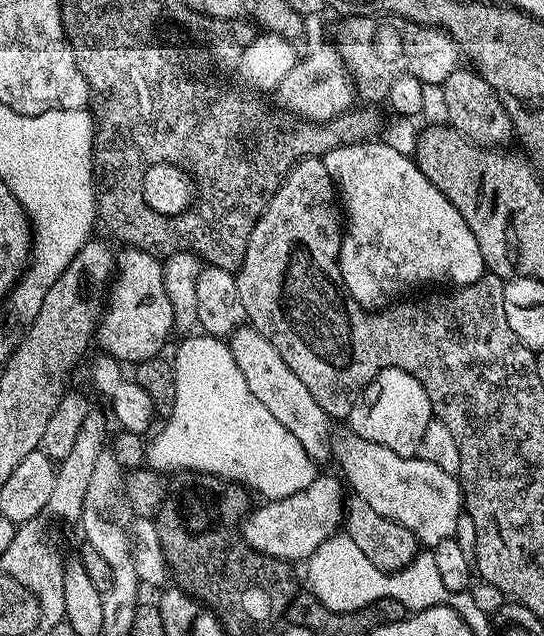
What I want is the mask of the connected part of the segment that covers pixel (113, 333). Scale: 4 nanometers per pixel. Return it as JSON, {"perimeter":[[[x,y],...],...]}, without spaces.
{"perimeter":[[[126,247],[121,251],[123,253],[119,252],[116,257],[116,272],[108,290],[108,300],[96,326],[96,345],[102,348],[99,350],[105,356],[119,363],[137,363],[163,352],[174,329],[173,313],[164,291],[162,261],[139,249]]]}

